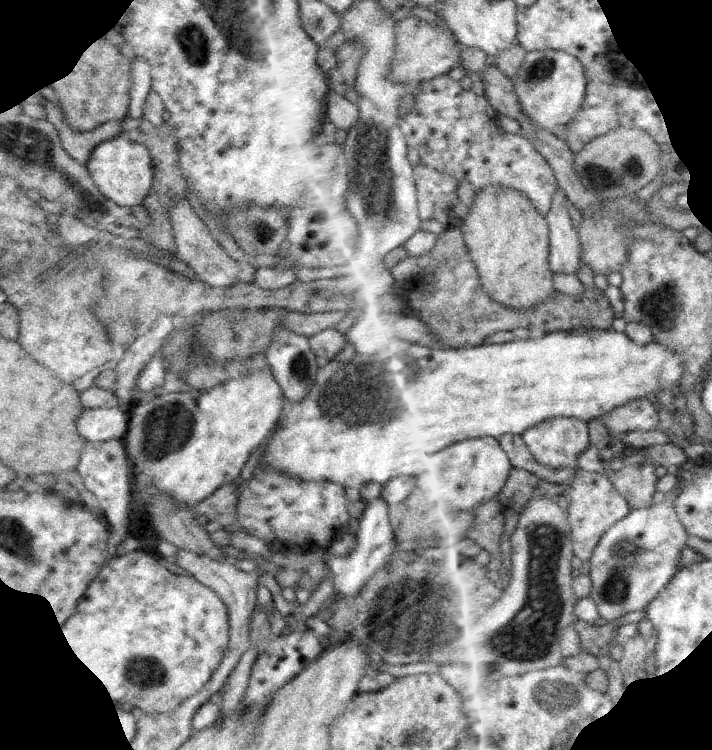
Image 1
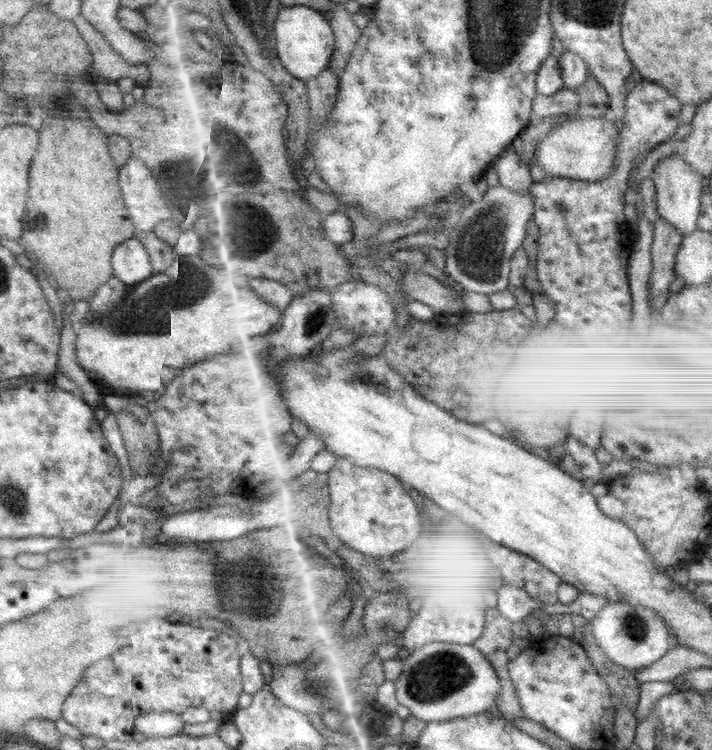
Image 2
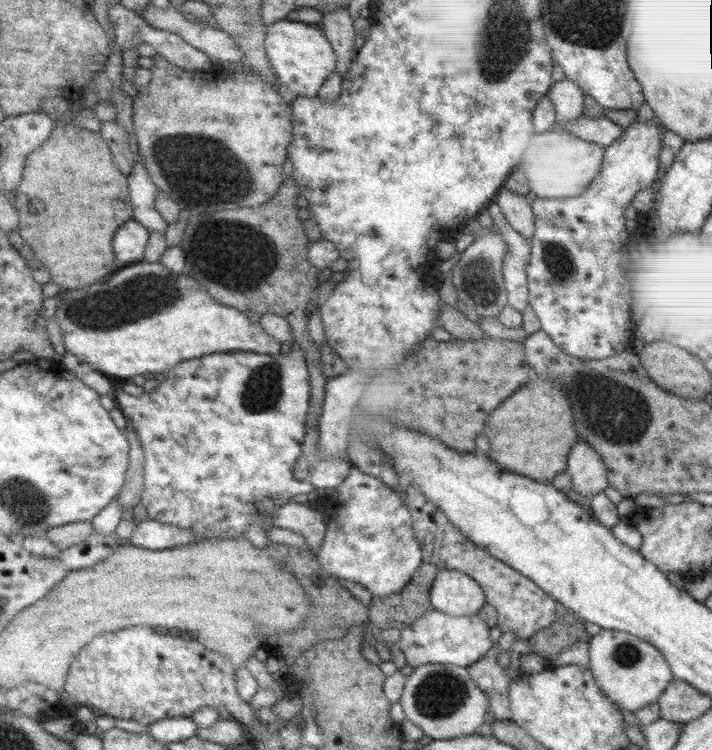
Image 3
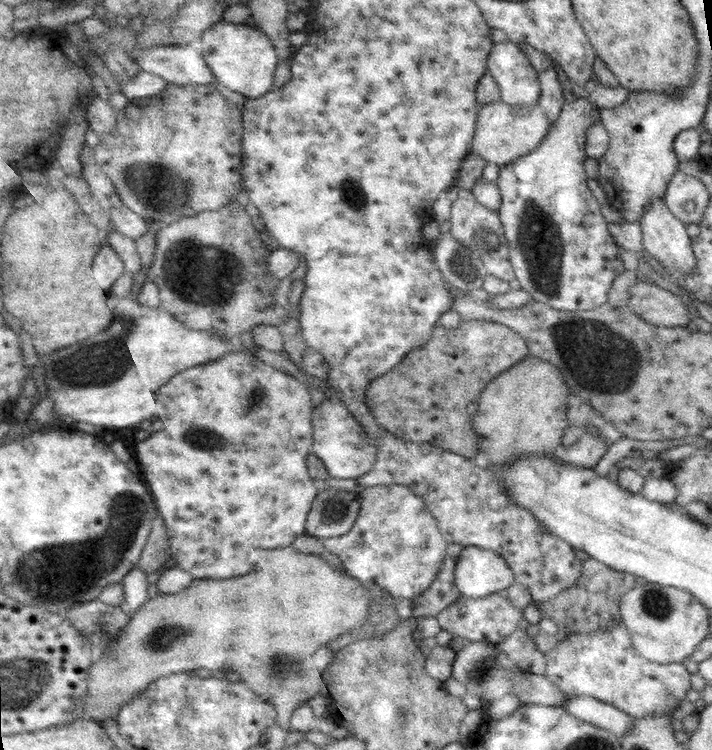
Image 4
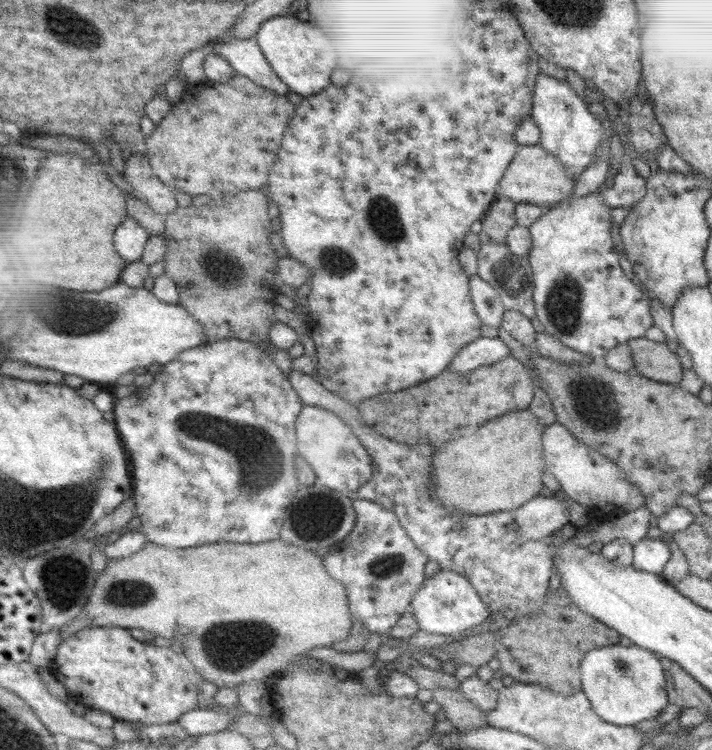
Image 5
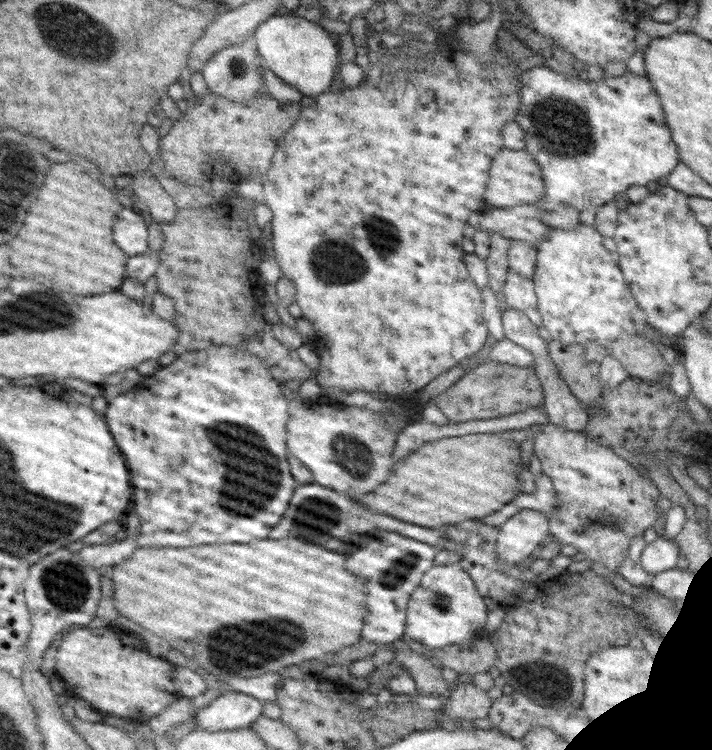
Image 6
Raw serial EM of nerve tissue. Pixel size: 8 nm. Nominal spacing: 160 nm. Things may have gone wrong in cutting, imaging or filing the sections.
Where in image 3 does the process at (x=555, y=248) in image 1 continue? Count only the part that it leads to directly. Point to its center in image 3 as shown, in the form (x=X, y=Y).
(x=585, y=466)

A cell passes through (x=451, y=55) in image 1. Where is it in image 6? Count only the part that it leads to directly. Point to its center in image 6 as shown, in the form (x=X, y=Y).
(x=516, y=179)

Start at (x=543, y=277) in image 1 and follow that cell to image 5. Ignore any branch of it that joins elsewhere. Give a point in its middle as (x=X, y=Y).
(x=500, y=467)

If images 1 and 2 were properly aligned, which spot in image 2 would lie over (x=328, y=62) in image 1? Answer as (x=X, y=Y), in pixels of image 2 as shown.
(x=530, y=103)

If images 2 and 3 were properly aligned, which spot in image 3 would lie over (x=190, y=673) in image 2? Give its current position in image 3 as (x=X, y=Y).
(x=187, y=678)

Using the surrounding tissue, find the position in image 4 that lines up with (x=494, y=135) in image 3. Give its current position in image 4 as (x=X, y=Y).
(x=447, y=106)

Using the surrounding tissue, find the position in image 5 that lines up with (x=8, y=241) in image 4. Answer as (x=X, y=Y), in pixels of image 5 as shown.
(x=29, y=176)

